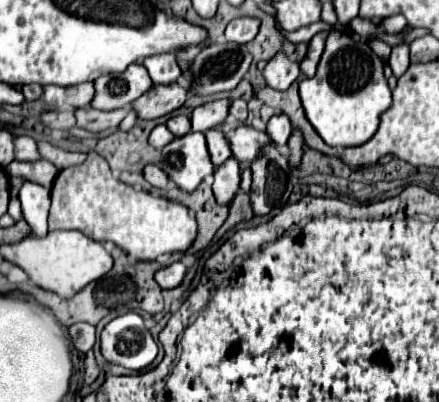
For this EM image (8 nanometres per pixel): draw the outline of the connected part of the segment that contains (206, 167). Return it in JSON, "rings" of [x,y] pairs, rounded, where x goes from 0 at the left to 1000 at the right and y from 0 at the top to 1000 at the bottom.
{"rings":[[[465,331],[401,341],[369,371],[364,420],[415,470],[437,480],[469,435],[483,430]]]}

